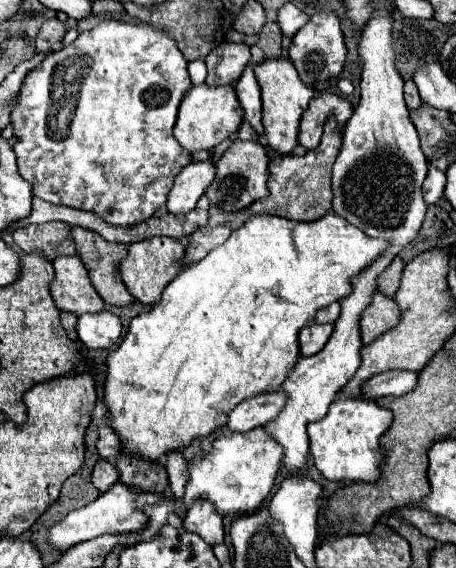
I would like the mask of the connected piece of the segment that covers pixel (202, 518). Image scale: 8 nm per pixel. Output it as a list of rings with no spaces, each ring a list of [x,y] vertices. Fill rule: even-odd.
[[[194,502],[186,514],[184,528],[188,532],[196,532],[210,546],[216,546],[224,540],[222,516],[218,510],[214,510],[214,506],[210,506],[210,502]]]

